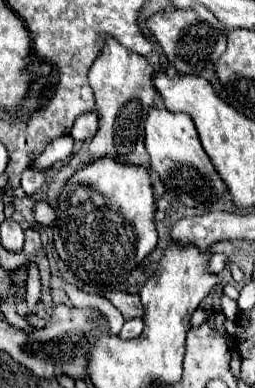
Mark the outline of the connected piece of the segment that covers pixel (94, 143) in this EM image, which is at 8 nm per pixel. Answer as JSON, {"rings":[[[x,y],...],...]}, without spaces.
{"rings":[[[104,35],[104,47],[88,73],[100,117],[98,133],[90,141],[92,161],[110,155],[122,163],[148,165],[148,155],[144,149],[144,121],[148,111],[156,105],[156,89],[152,87],[152,73],[154,69],[146,57],[128,51],[118,41]]]}

